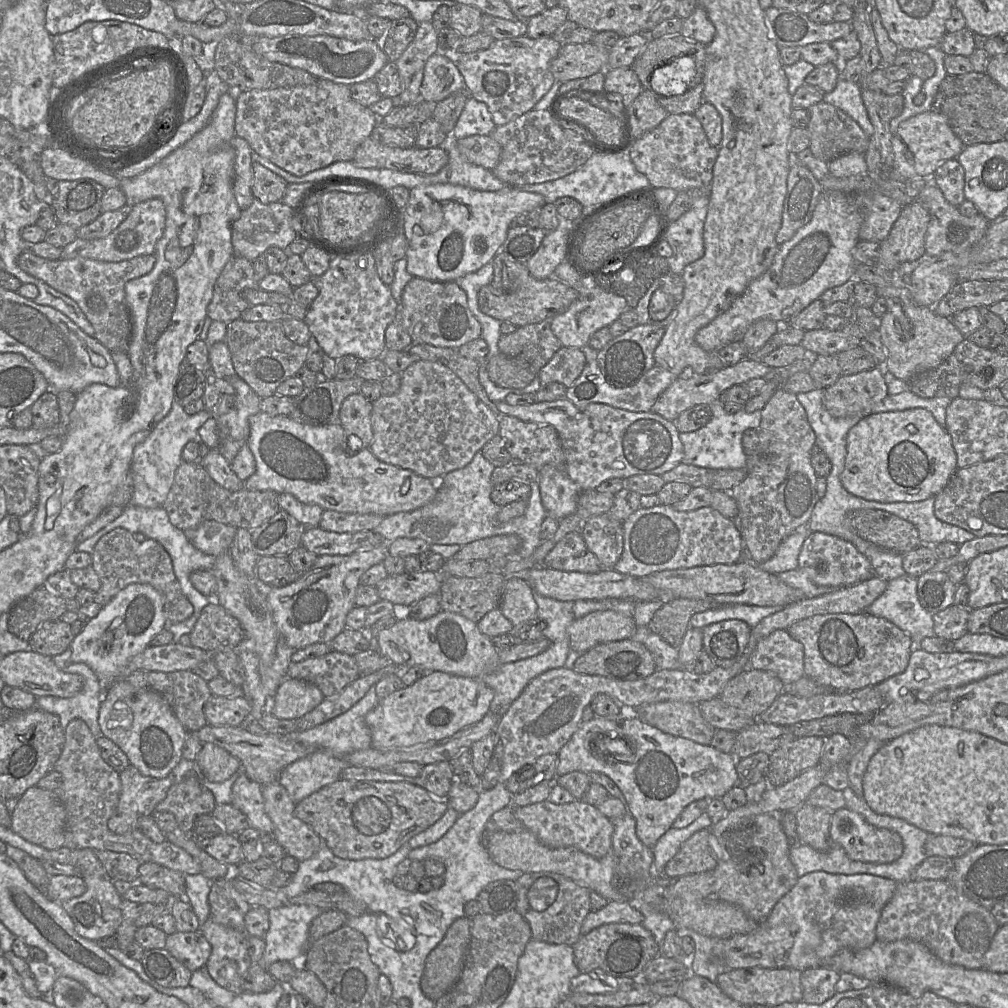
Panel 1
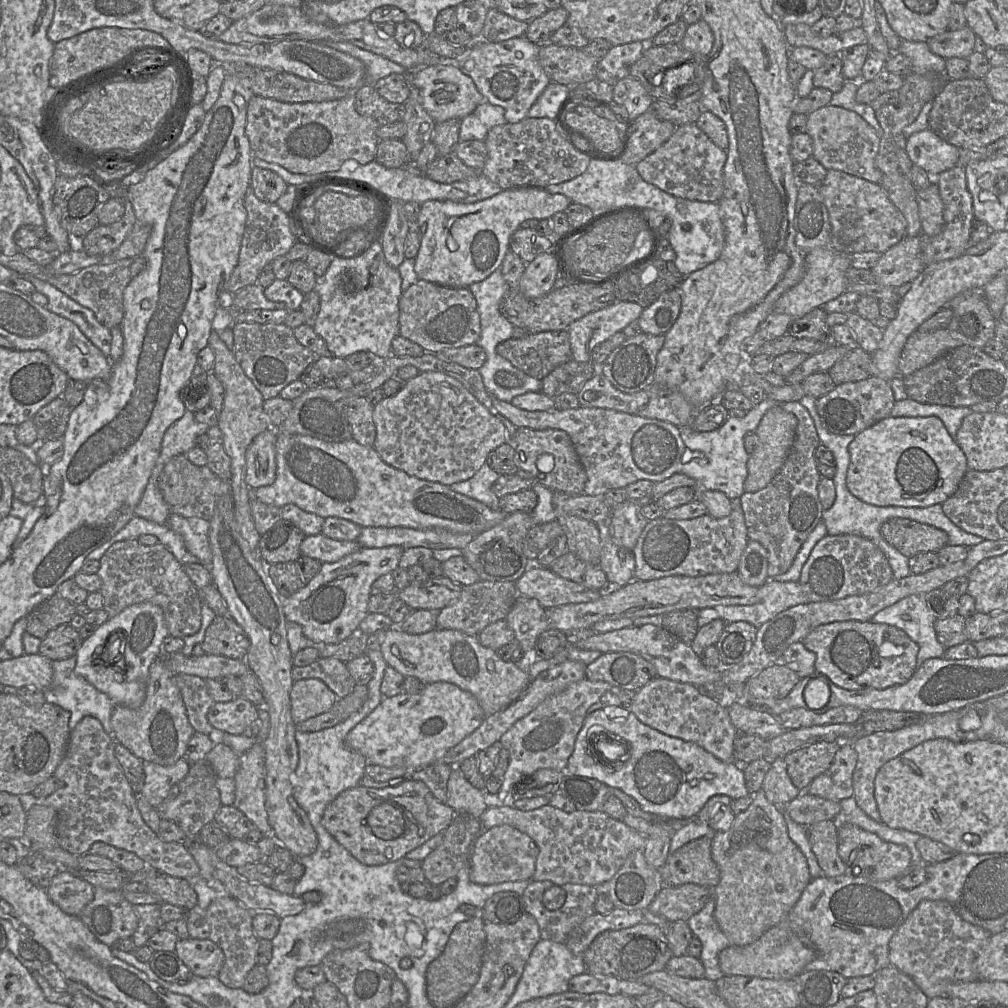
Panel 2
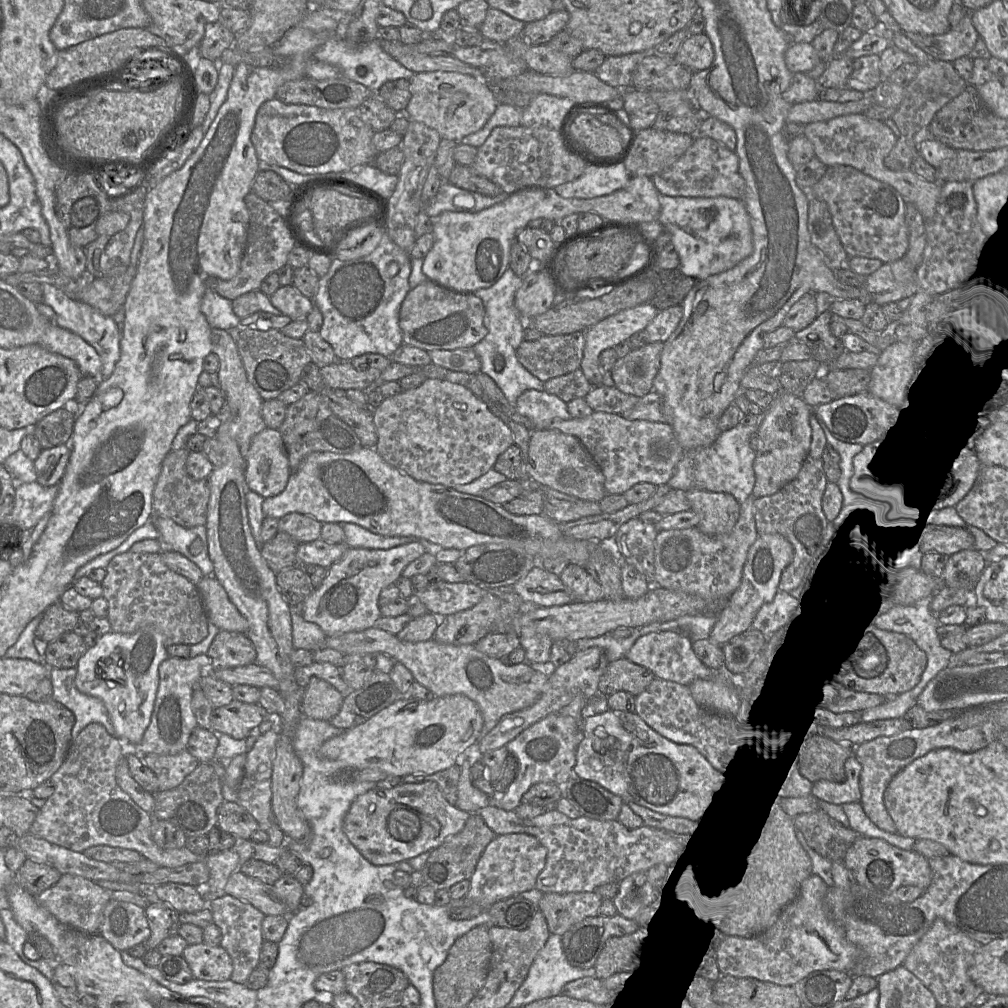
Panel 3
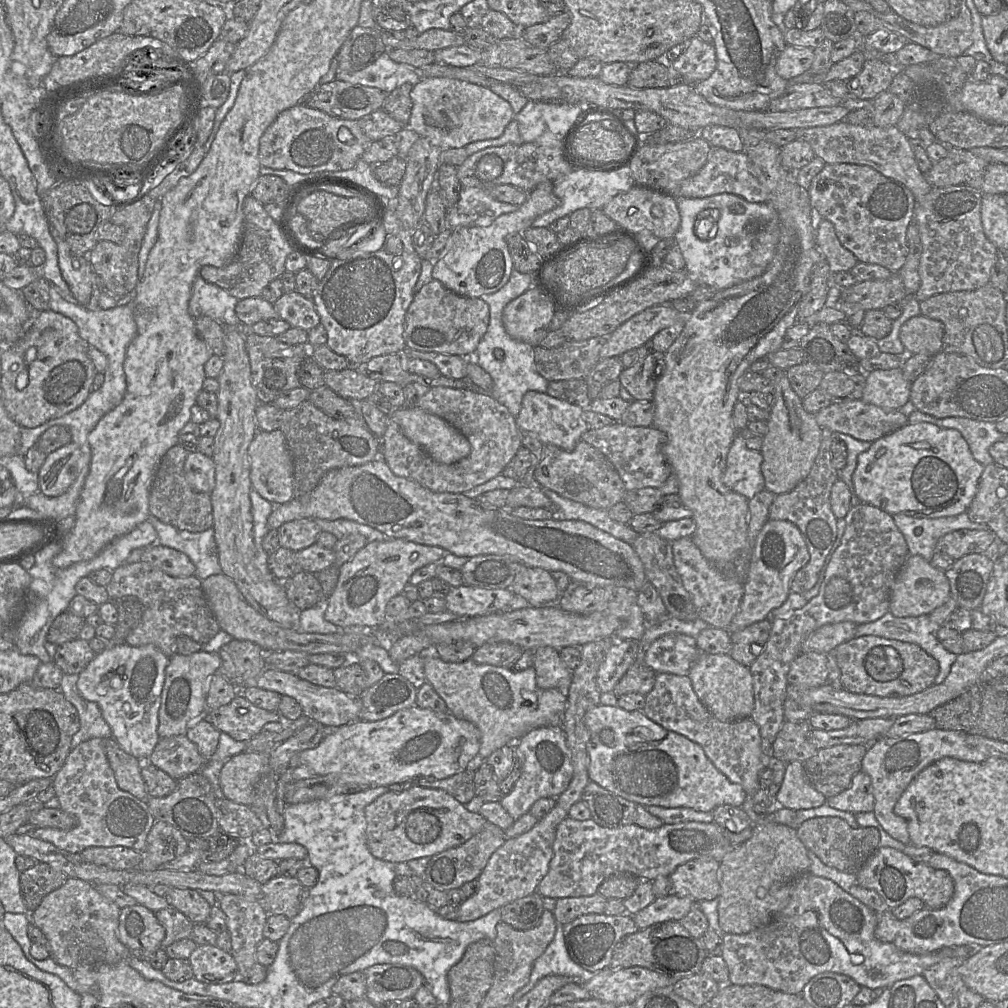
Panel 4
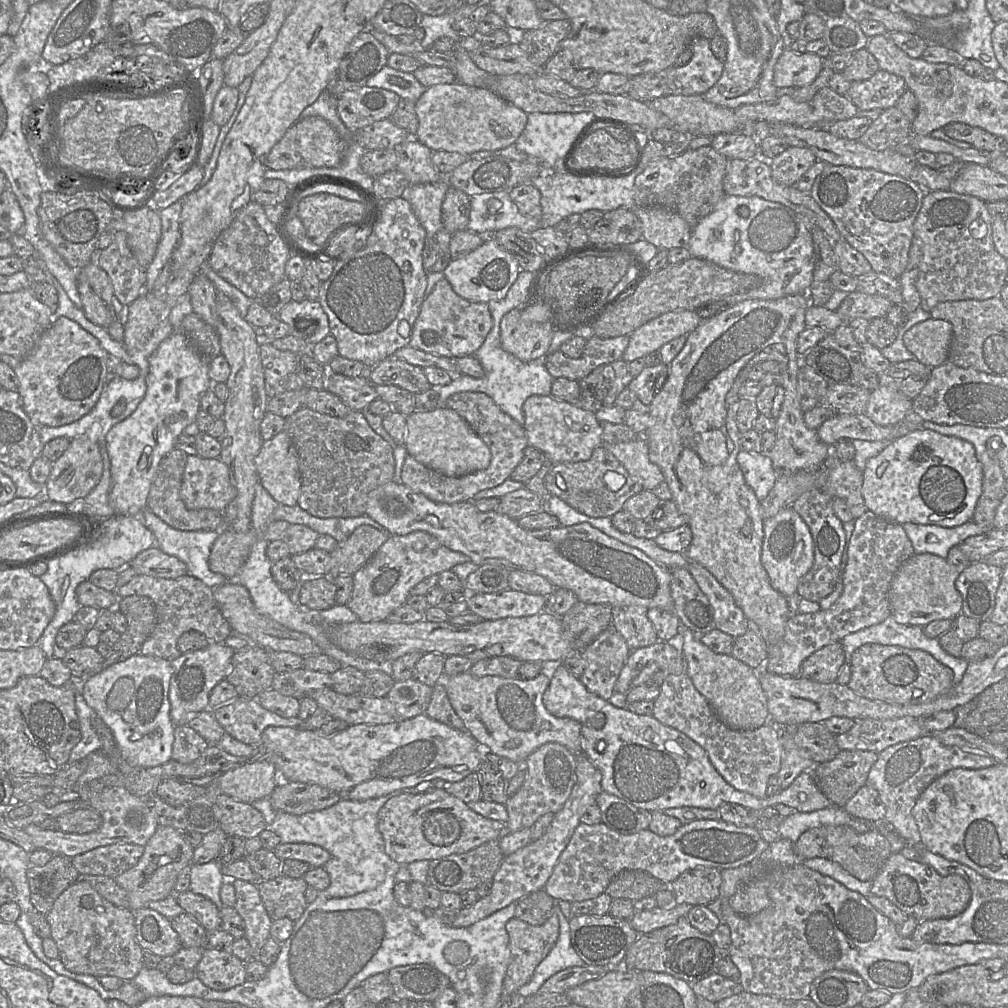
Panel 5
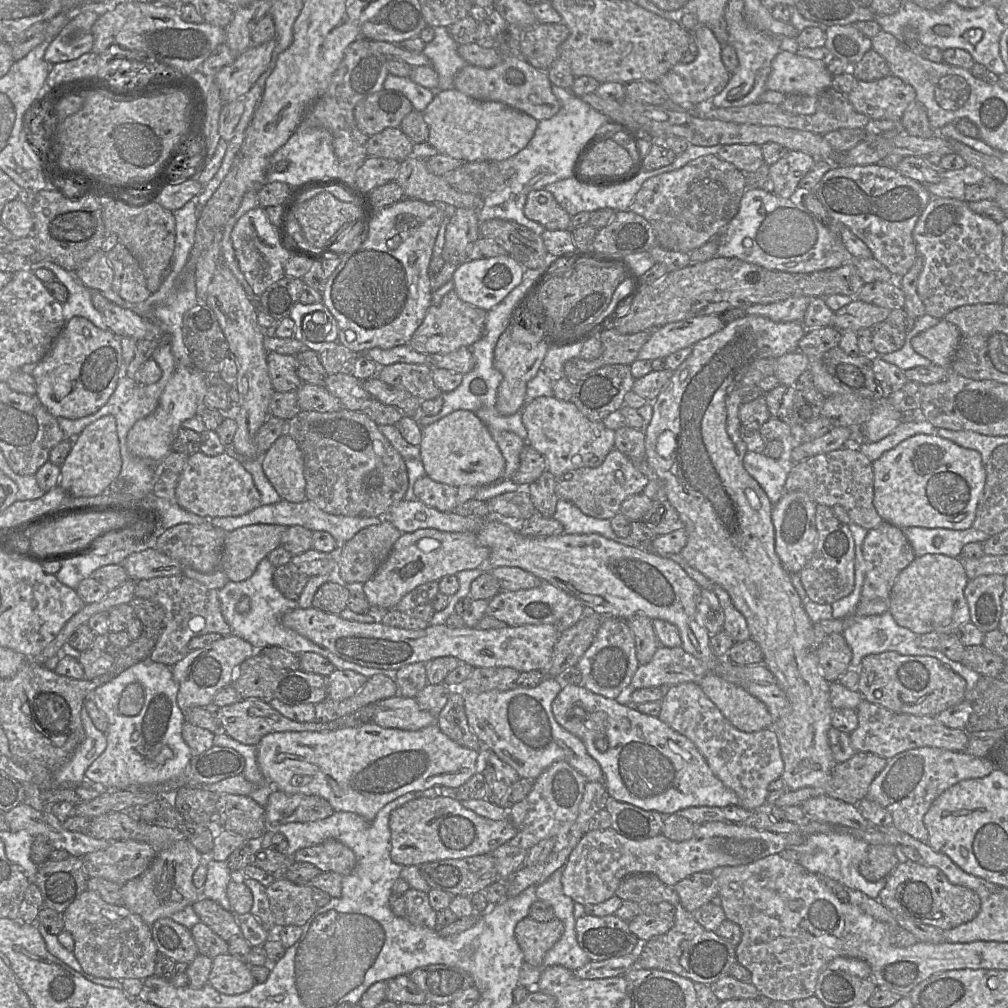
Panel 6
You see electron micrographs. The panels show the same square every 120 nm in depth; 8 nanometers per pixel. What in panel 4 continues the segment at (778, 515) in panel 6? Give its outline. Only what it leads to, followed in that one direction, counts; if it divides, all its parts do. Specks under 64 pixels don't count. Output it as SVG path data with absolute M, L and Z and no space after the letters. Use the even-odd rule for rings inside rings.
M769 519L756 537L743 582L744 593L727 628L729 634L767 619L773 609L781 606L791 592L789 585L792 577L808 563L809 558L809 551L797 526L784 520Z

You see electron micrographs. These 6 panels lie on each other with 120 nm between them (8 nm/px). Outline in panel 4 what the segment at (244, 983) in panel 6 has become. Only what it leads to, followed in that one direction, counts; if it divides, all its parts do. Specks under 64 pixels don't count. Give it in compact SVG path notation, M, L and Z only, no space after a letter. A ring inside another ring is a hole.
M198 945L189 957L194 978L207 984L223 984L239 978L232 954L216 945Z

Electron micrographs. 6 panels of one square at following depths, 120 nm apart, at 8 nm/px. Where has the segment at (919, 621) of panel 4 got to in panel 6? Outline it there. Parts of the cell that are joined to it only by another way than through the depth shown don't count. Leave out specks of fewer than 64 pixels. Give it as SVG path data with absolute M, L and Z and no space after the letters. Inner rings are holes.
M889 610L879 615L853 617L846 623L846 627L842 634L851 649L852 658L850 661L850 667L854 669L859 668L862 658L866 655L885 651L895 651L902 655L923 655L938 659L965 679L967 691L973 689L981 677L981 675L966 667L962 662L952 661L947 658L939 649L928 649L919 646L917 644L918 635L909 629L898 625Z

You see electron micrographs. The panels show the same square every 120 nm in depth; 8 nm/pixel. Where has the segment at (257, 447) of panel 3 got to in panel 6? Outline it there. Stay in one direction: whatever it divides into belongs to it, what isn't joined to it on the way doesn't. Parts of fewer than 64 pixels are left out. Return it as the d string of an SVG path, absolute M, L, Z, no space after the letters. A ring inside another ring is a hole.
M287 433L260 457L263 471L282 500L300 503L306 499L303 455Z

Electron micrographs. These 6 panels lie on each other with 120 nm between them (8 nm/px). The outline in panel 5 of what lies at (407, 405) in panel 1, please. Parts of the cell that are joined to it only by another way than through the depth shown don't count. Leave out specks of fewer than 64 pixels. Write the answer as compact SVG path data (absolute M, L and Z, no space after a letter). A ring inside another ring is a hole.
M483 392L455 393L447 399L446 408L456 411L488 446L491 452L489 466L461 477L449 477L424 466L408 454L401 471L402 483L437 503L472 502L476 493L499 486L510 478L524 456L524 449L529 445L527 435L523 426L503 412L494 400Z

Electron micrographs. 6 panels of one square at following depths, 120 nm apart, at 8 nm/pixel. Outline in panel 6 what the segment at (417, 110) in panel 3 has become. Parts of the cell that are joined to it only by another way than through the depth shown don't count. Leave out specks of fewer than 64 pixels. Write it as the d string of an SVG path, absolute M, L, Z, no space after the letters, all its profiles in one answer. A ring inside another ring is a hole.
M454 89L435 91L431 103L422 112L429 127L428 143L438 154L449 155L462 162L501 161L513 157L532 139L538 121L528 114L496 101L479 101Z

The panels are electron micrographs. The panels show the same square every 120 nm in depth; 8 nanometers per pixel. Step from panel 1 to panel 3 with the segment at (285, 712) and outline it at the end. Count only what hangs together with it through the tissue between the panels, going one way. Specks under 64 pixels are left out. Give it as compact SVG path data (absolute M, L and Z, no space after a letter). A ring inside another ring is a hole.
M312 677L307 686L303 688L302 716L314 720L330 721L339 712L342 702L343 695L330 683Z

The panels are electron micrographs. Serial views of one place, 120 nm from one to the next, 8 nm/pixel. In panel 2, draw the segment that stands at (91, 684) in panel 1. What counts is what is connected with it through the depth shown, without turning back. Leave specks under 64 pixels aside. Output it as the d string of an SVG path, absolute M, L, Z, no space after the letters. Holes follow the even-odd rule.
M70 657L64 660L52 661L53 677L49 688L44 690L45 702L55 704L70 712L69 730L73 730L77 723L85 716L97 718L104 731L114 739L114 731L111 727L111 714L114 707L111 699L103 692L96 689L83 677L74 672L76 657Z

